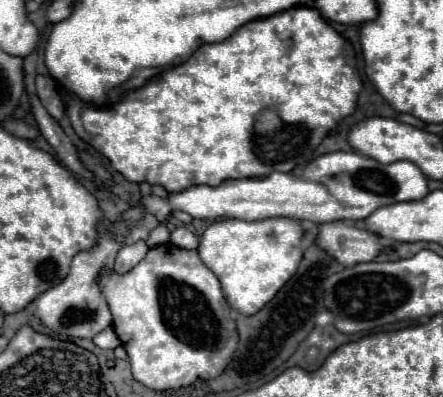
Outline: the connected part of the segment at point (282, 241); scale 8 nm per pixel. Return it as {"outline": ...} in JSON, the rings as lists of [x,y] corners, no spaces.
{"outline":[[[266,218],[256,222],[220,220],[210,224],[198,246],[200,260],[216,274],[230,308],[244,316],[256,314],[294,276],[302,260],[302,224],[292,218]]]}

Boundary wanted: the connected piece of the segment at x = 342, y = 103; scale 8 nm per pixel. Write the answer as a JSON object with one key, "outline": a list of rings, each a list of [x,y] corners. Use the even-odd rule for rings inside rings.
{"outline":[[[298,6],[298,8],[290,8],[284,10],[280,14],[268,16],[268,18],[260,18],[260,20],[252,20],[244,26],[240,26],[232,36],[228,36],[228,40],[222,42],[214,42],[214,44],[202,44],[184,64],[174,66],[166,72],[160,72],[158,78],[150,78],[144,86],[128,92],[120,102],[116,102],[110,108],[82,108],[80,118],[84,124],[84,130],[90,134],[92,138],[92,148],[96,152],[100,152],[104,158],[108,158],[110,168],[116,170],[118,174],[122,174],[128,182],[136,182],[142,184],[160,184],[166,188],[168,194],[172,192],[182,192],[184,188],[192,188],[192,186],[218,186],[224,180],[230,178],[264,178],[268,174],[272,174],[274,170],[278,172],[292,172],[292,168],[296,166],[304,166],[306,162],[310,162],[314,148],[322,142],[322,138],[332,132],[336,128],[336,124],[352,114],[354,106],[356,106],[356,98],[358,92],[362,90],[362,80],[358,68],[356,68],[356,58],[354,52],[346,48],[346,40],[320,16],[320,12],[316,8],[310,6]],[[274,118],[280,118],[280,122],[276,122]]]}

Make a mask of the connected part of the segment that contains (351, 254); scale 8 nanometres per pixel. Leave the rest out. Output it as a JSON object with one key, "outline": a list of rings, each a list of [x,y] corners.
{"outline":[[[344,220],[318,224],[314,242],[342,266],[370,262],[376,254],[380,254],[380,250],[386,250],[386,246],[380,246],[380,238],[374,232],[348,224]]]}

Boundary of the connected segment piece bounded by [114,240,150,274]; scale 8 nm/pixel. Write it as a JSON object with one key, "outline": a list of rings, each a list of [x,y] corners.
{"outline":[[[134,242],[134,244],[126,244],[120,252],[118,252],[118,258],[116,258],[116,264],[114,264],[114,270],[116,272],[128,272],[130,268],[134,268],[148,252],[150,248],[146,246],[146,242]]]}

